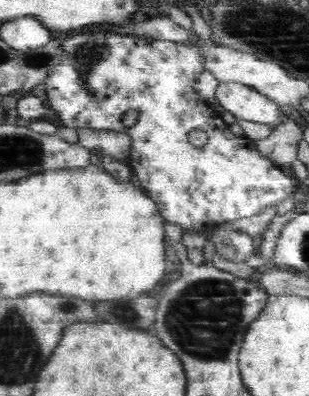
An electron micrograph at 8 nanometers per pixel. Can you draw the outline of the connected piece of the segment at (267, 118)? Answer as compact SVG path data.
M219 82L215 89L215 97L221 110L231 112L237 119L273 128L282 115L278 104L244 83Z

